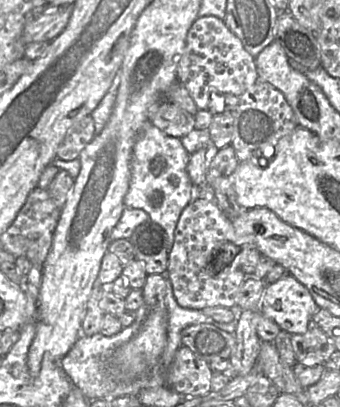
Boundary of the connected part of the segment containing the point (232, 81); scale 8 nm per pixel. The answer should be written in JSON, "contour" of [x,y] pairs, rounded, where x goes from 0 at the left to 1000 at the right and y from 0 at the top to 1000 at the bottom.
{"contour":[[[597,39],[571,52],[550,81],[541,128],[524,150],[521,197],[544,211],[585,270],[618,273],[624,231],[685,231],[703,238],[759,192],[750,143],[718,120],[659,49],[635,39]]]}

